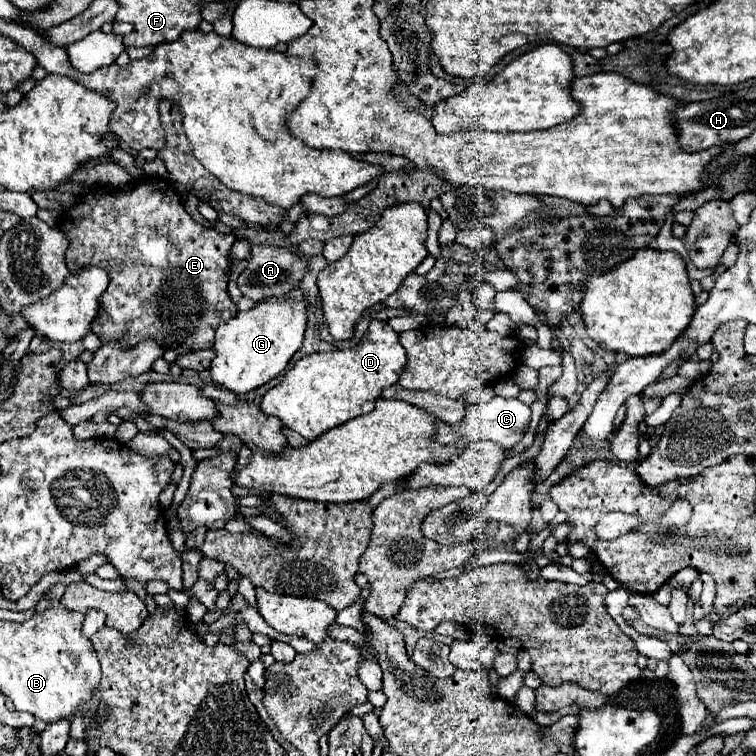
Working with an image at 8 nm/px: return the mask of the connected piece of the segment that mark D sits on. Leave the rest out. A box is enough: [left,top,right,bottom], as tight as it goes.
[261,320,407,440]

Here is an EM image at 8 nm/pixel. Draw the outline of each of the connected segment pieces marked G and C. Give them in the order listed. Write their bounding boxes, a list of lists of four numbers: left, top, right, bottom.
[[209,288,307,396],[437,396,531,448]]

